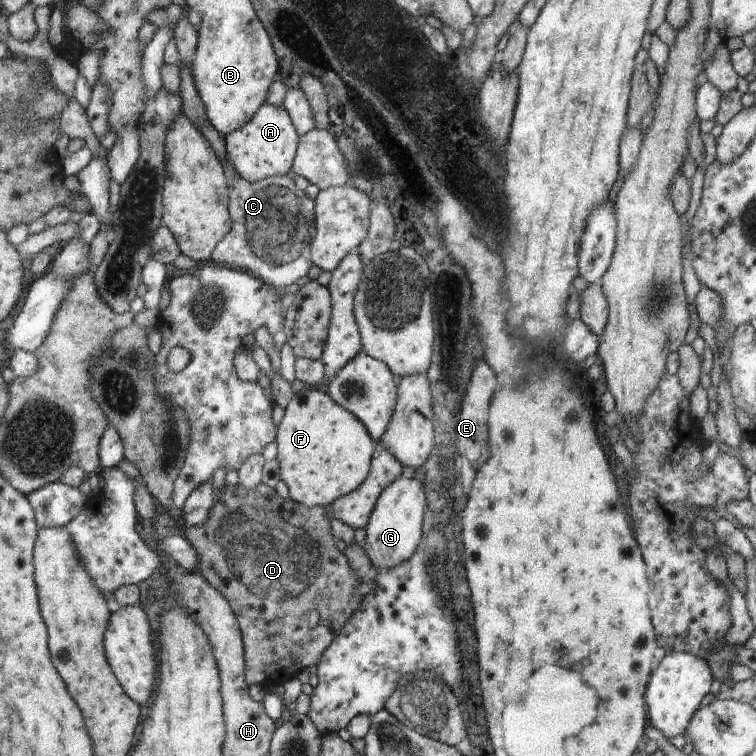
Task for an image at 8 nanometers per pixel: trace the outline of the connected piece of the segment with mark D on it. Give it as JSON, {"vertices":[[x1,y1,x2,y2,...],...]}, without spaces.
{"vertices":[[239,482,235,485,226,484,218,494,218,499,210,510,207,519,202,524,184,527,181,529,181,533,198,553,200,574,216,590,220,591,220,594,224,595,224,598,231,603,235,614,240,614,239,626,244,626,243,650,248,650,248,684,264,684,265,687,278,686,283,684,284,680,290,680,292,676,296,676,298,670,302,671,306,666,318,665,327,650,327,646,338,638,343,626,350,620,355,610,359,609,360,601,363,601,363,596,368,593,370,586,363,584,358,590,358,584,362,580,354,575,353,570,348,565,346,555,339,548,336,548,334,536,332,536,333,532,330,532,330,520,324,512,324,507,309,507,297,503,289,496,282,498,275,489,264,483,260,483,250,490,239,485]]}

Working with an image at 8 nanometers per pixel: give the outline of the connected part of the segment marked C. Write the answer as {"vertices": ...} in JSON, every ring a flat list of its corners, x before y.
{"vertices":[[236,175,232,182,231,190,231,218,233,228,231,232,219,242,212,254,210,263,238,268,248,274,260,277,273,289,283,290,296,282,298,278,306,276,312,268,311,246,315,237,315,202,294,184,294,179,288,175,273,176,256,181,248,182]]}

